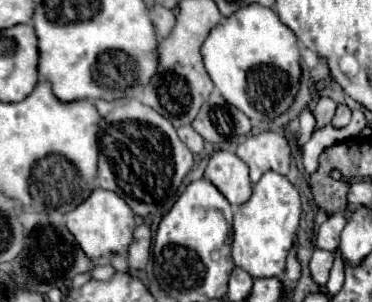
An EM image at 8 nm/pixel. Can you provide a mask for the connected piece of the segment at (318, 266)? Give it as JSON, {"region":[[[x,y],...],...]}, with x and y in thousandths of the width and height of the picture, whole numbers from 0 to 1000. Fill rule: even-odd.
{"region":[[[847,821],[841,848],[836,848],[836,874],[831,874],[831,887],[836,887],[841,927],[847,927],[858,947],[874,947],[874,940],[879,940],[890,881],[895,881],[895,834]]]}

